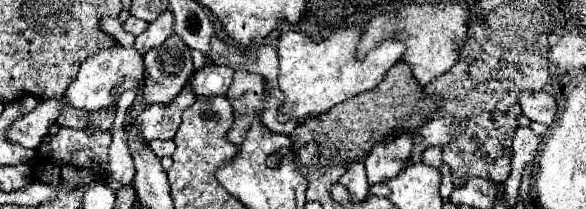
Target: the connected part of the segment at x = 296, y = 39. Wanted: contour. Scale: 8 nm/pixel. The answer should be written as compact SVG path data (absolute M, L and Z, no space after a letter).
M285 28L279 36L277 56L279 56L279 88L285 94L283 104L279 106L278 120L282 123L290 120L313 118L329 112L335 104L341 104L361 92L373 90L383 82L385 72L401 58L405 52L403 42L385 40L381 46L371 50L365 60L355 58L355 48L361 38L361 28L345 28L335 32L331 38L323 42L313 42L299 32Z

